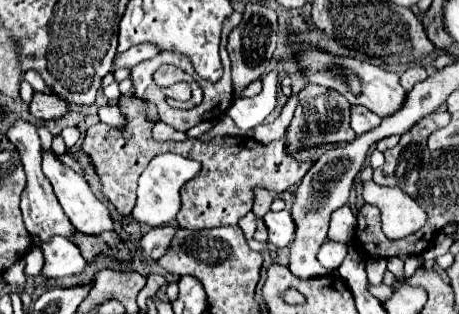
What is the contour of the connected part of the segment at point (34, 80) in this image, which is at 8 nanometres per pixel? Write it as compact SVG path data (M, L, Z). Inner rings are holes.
M29 70L23 78L25 78L25 80L33 86L33 90L37 90L37 92L51 92L51 88L47 88L47 84L43 82L43 78L41 78L39 74L35 74L33 70Z

